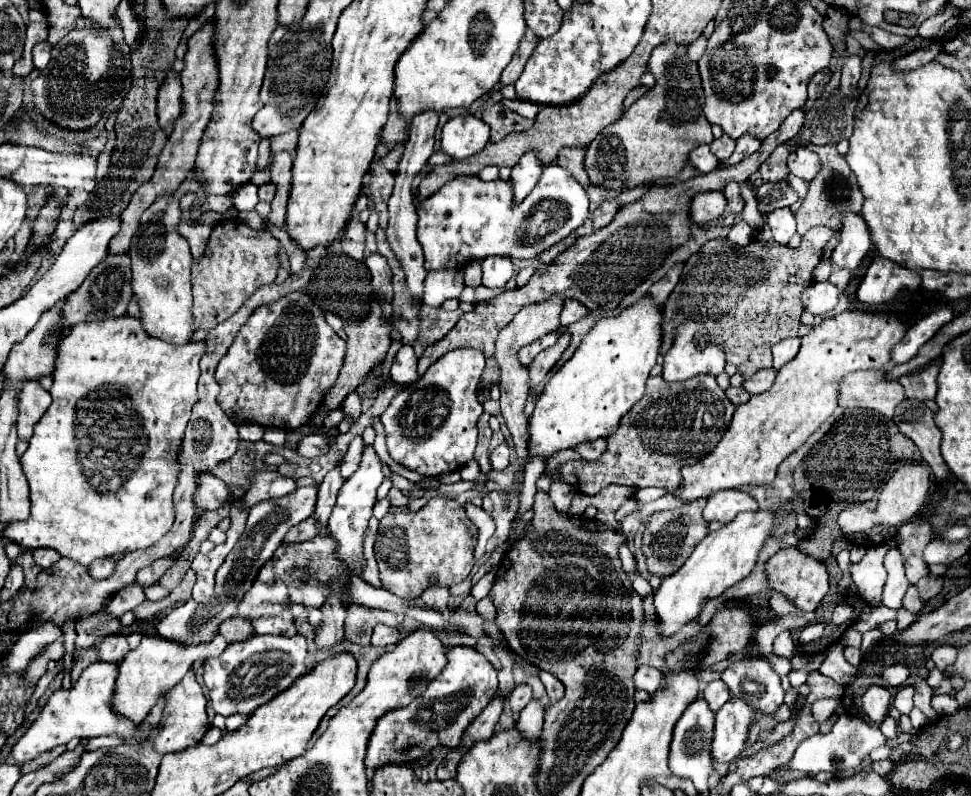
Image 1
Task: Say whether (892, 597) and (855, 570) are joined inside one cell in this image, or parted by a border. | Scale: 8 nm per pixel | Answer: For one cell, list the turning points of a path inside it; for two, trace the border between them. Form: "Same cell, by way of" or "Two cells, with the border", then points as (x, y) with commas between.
Two cells, with the border (881, 605), (882, 593), (887, 581), (887, 569), (884, 565), (884, 559), (888, 551), (898, 547)

